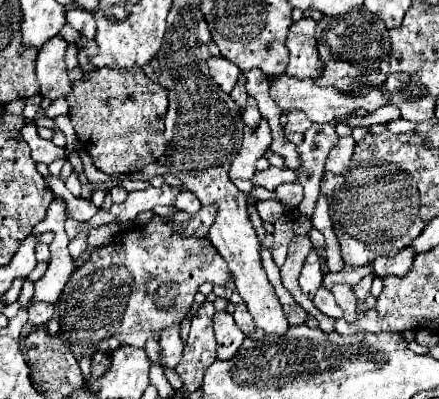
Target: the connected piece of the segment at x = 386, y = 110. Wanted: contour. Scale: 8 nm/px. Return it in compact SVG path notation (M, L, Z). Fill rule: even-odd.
M383 106L383 108L377 108L375 112L367 114L367 116L347 116L349 118L349 126L375 126L375 124L385 124L385 122L391 122L391 120L397 120L401 118L401 110L397 110L395 106Z

